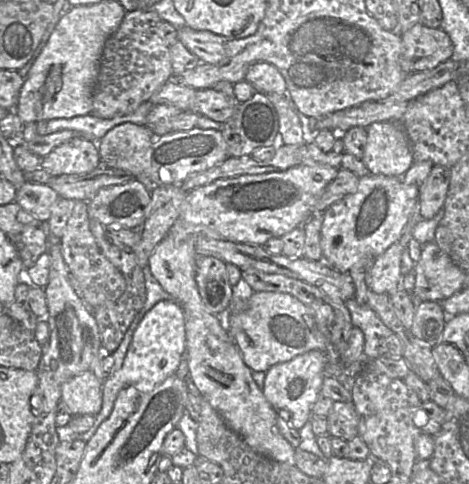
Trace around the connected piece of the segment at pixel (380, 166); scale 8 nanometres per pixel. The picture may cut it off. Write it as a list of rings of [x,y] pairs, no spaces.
[[[374,122],[366,127],[367,142],[361,158],[370,175],[402,177],[412,166],[413,153],[399,122]]]

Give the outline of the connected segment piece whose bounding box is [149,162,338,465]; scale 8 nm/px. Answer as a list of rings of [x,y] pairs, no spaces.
[[[302,162],[283,171],[221,178],[210,184],[196,187],[187,193],[181,205],[180,216],[149,257],[152,275],[162,288],[174,298],[173,301],[176,301],[182,308],[186,333],[187,362],[195,386],[225,423],[238,433],[254,451],[287,465],[295,465],[296,448],[280,433],[277,426],[277,412],[252,378],[252,370],[243,361],[239,347],[230,333],[221,325],[218,315],[210,313],[201,299],[195,280],[197,257],[195,238],[205,228],[217,232],[234,243],[263,245],[272,237],[282,237],[297,227],[304,227],[304,224],[314,215],[314,208],[326,186],[337,175],[338,170],[330,165]]]

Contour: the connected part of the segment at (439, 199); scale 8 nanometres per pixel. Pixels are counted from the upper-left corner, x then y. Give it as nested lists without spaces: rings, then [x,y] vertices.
[[[433,166],[419,188],[419,206],[422,219],[432,219],[443,207],[449,190],[451,168]]]

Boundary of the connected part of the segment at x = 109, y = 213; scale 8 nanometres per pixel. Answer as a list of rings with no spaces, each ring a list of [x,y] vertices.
[[[137,179],[123,184],[101,188],[96,195],[88,201],[89,219],[98,220],[104,226],[138,228],[143,222],[146,209],[151,201],[151,192]]]

